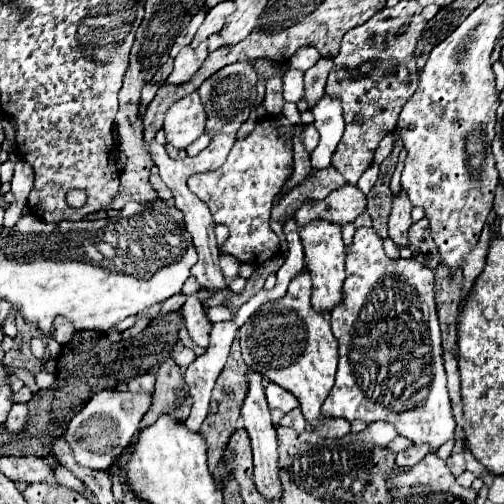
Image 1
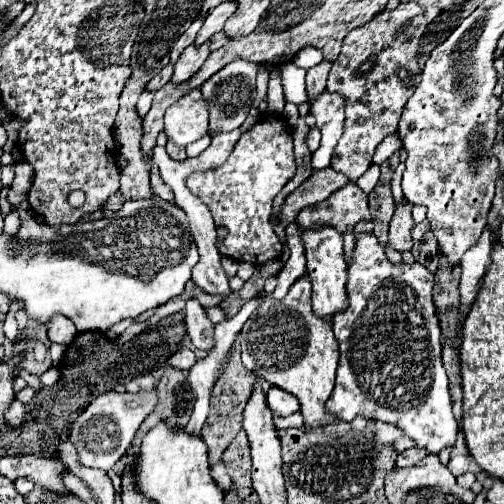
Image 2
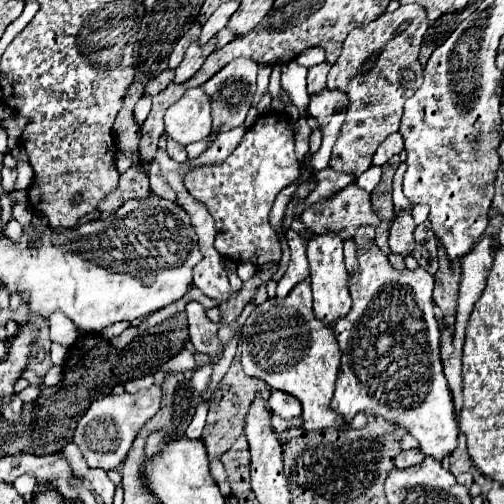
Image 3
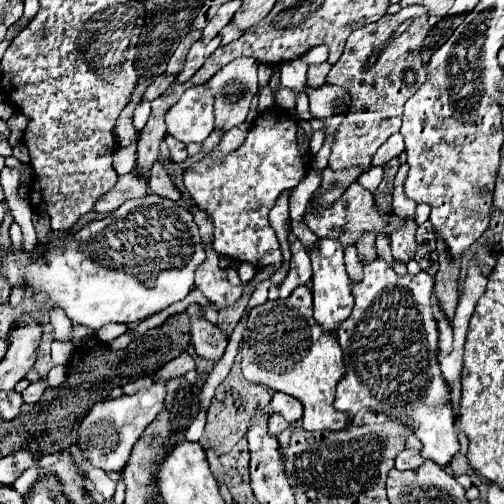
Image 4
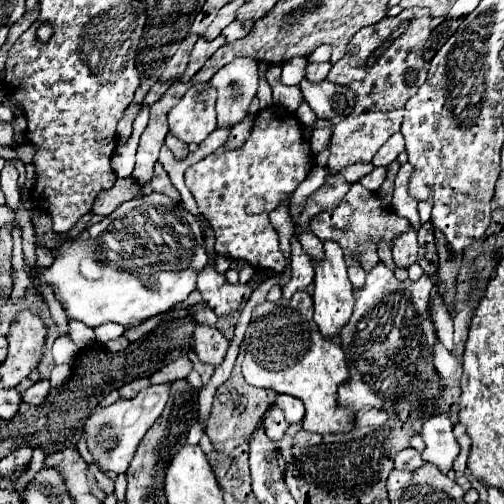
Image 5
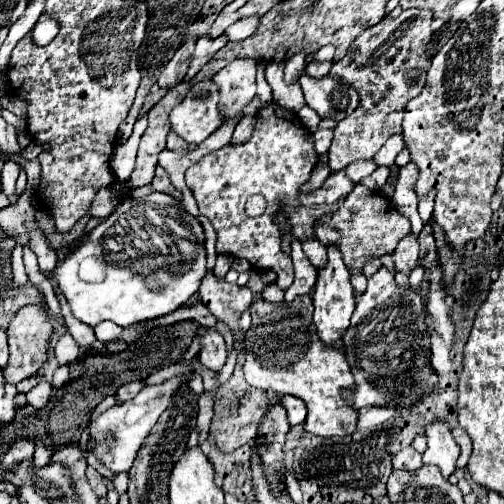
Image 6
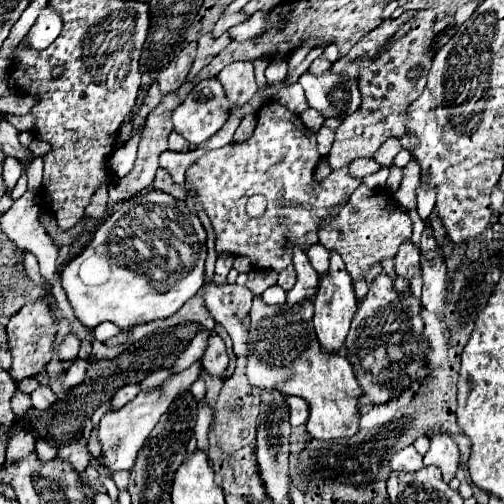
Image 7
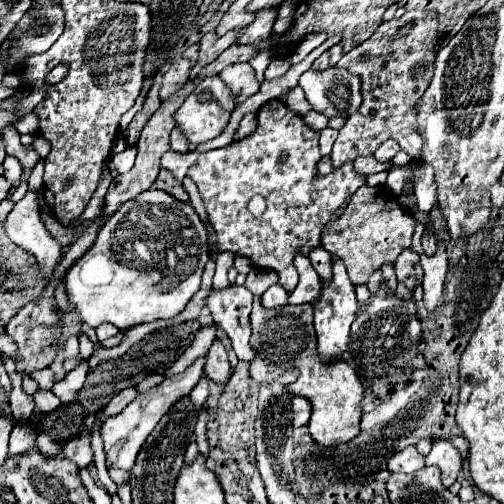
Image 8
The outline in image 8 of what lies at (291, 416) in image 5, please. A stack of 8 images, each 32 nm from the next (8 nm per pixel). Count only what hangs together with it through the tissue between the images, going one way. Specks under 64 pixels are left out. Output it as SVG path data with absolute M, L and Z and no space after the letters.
M292 396L292 412L294 412L294 416L292 416L292 426L298 428L298 426L308 424L310 412L312 412L310 402L308 402L306 398L302 398L302 396Z

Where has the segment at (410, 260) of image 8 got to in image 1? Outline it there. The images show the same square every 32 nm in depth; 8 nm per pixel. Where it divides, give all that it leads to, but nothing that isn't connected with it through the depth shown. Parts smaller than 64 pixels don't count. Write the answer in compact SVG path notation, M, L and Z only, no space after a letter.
M400 188L392 196L392 212L388 220L388 234L396 246L408 244L408 228L412 226L410 210L412 210L412 202L408 200L408 194Z

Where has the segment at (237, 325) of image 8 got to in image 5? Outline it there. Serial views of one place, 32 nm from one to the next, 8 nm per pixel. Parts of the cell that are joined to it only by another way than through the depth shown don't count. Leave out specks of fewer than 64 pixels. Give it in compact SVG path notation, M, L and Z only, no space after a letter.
M216 258L210 260L198 272L196 284L198 284L198 290L202 292L206 304L218 316L236 310L252 294L252 288L250 286L232 286L232 284L228 284L226 276L216 270Z

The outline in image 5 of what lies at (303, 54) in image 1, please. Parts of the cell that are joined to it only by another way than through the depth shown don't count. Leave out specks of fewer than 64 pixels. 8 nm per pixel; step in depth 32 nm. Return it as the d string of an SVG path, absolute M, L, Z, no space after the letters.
M318 46L310 56L306 56L306 62L326 62L330 58L330 52L330 46Z

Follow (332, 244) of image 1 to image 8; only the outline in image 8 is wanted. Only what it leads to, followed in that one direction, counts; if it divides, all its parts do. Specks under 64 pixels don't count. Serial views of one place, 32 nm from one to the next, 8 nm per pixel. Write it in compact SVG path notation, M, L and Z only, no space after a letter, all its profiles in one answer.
M338 256L332 258L332 280L322 284L320 300L314 304L314 328L318 334L318 352L324 360L340 358L350 344L350 324L358 312L358 300L354 294L354 284L348 280L346 268Z

